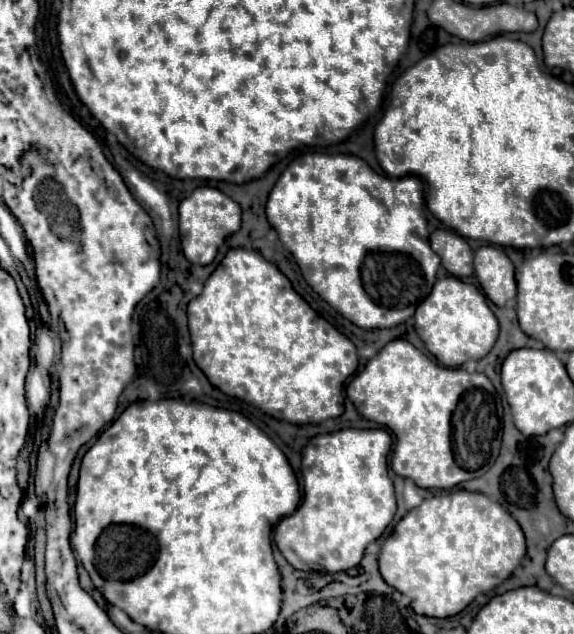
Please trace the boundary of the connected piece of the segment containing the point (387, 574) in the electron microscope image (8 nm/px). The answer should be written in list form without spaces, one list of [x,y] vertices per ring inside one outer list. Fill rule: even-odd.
[[[452,491],[448,495],[434,495],[422,505],[408,511],[408,515],[394,527],[380,551],[380,573],[388,585],[410,597],[410,607],[426,617],[452,617],[460,613],[476,595],[486,593],[506,581],[526,555],[526,541],[518,521],[500,505],[482,493]]]

